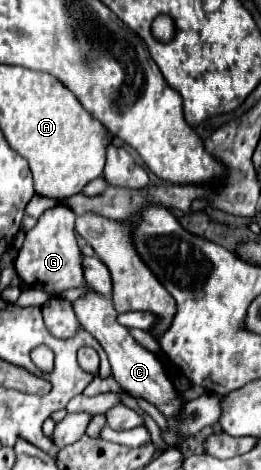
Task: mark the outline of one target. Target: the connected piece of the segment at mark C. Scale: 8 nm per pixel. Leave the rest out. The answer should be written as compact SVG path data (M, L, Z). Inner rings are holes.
M89 292L87 296L79 298L75 304L75 314L79 318L79 324L91 332L99 344L103 346L103 350L107 352L109 356L109 362L111 362L111 370L113 370L113 378L131 394L131 396L141 396L145 398L147 402L151 402L153 406L157 406L163 416L179 416L181 414L181 408L185 404L185 400L175 392L173 384L169 382L167 374L165 374L165 368L161 366L161 362L157 360L157 356L149 350L145 350L143 346L139 346L131 334L117 322L117 312L111 304L111 298L109 296L103 296L103 294L97 294L97 292Z

